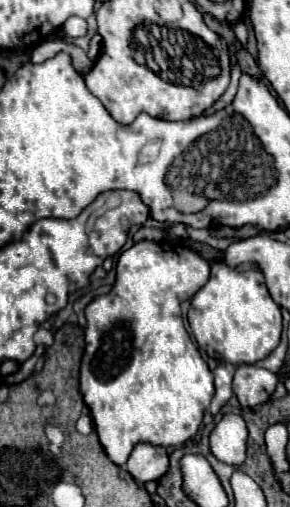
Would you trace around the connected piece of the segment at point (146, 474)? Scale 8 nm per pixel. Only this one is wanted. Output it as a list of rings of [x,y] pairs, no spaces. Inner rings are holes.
[[[142,442],[132,450],[126,462],[126,470],[140,484],[160,480],[168,472],[168,452],[162,446]]]

